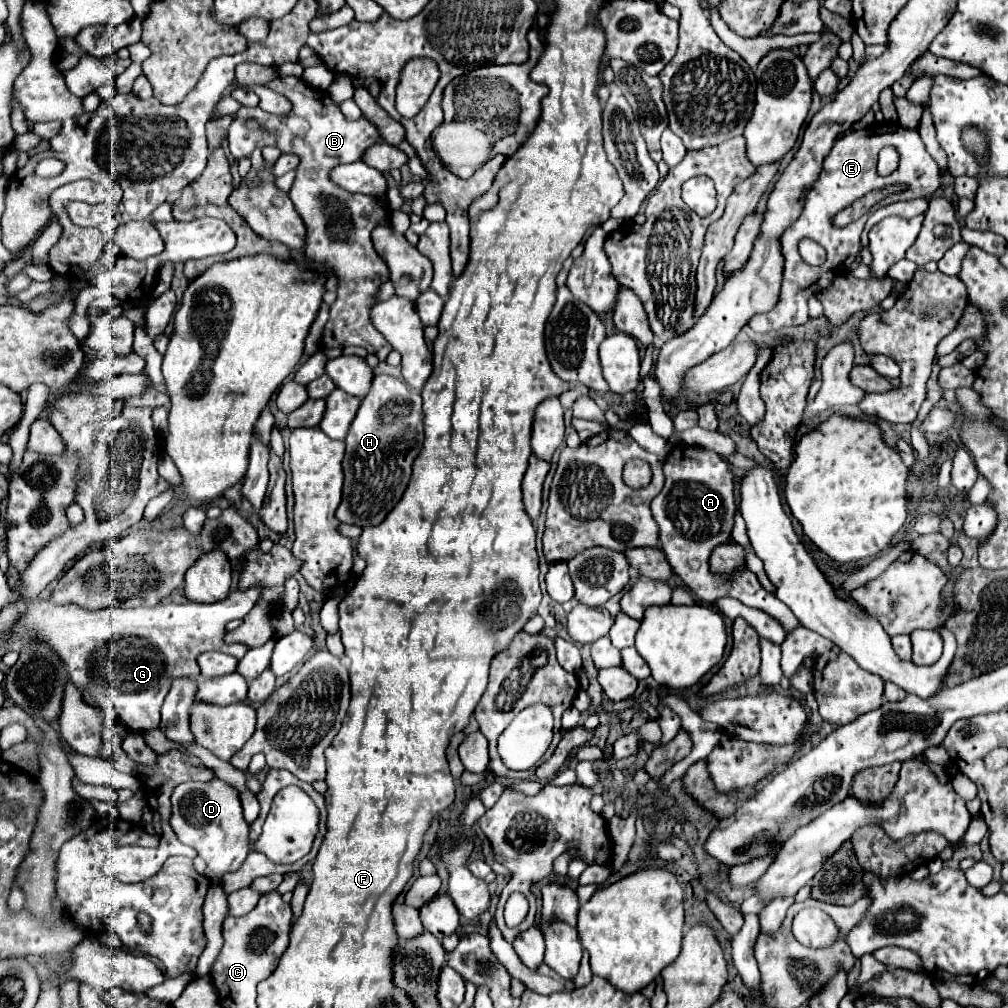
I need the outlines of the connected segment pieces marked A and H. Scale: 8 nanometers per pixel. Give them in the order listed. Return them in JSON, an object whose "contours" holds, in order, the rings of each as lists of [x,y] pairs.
{"contours":[[[[677,443],[663,463],[663,473],[665,485],[661,493],[651,501],[651,511],[661,533],[659,545],[665,551],[673,571],[683,579],[683,583],[699,601],[711,605],[721,597],[739,599],[749,607],[769,613],[785,627],[787,633],[791,633],[799,621],[785,603],[761,587],[753,571],[743,565],[727,575],[717,575],[709,567],[713,549],[731,541],[731,529],[735,523],[735,475],[731,473],[729,463],[711,449]]],[[[375,375],[373,387],[363,397],[345,443],[345,487],[337,517],[341,523],[359,527],[379,525],[405,493],[411,465],[423,445],[421,393],[403,389],[403,383],[391,375]]]]}

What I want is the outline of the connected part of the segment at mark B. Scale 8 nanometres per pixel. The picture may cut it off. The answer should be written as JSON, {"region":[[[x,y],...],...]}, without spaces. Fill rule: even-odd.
{"region":[[[275,77],[267,83],[267,87],[279,93],[283,91],[283,95],[287,95],[287,99],[293,103],[293,111],[289,117],[279,117],[265,113],[259,107],[239,107],[227,133],[231,155],[241,159],[251,155],[251,143],[271,143],[281,153],[295,153],[299,157],[289,199],[307,227],[305,257],[329,267],[337,275],[337,299],[329,307],[329,329],[325,325],[321,343],[325,349],[359,345],[369,353],[375,353],[379,361],[385,361],[393,347],[373,327],[369,313],[377,305],[379,287],[389,281],[389,267],[375,251],[371,231],[377,225],[389,225],[389,209],[385,209],[385,203],[373,195],[351,193],[331,181],[331,171],[335,165],[361,159],[367,147],[381,141],[381,135],[365,117],[347,121],[327,91],[309,87],[301,77]],[[247,117],[257,117],[267,133],[245,129]]]}

